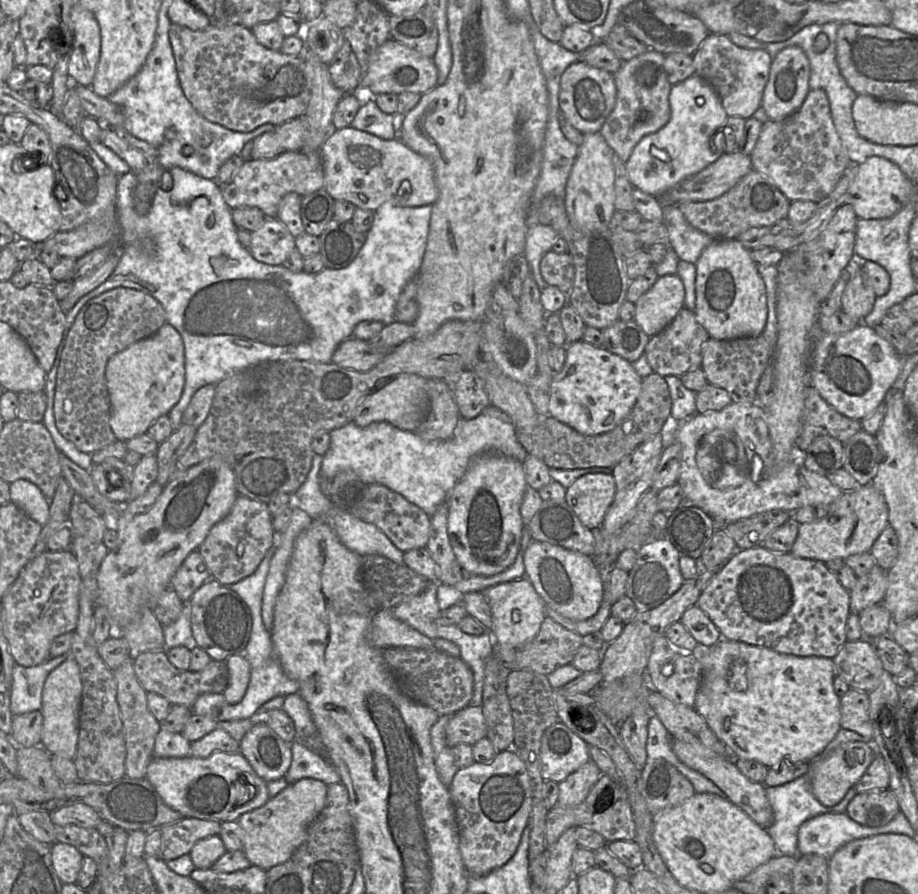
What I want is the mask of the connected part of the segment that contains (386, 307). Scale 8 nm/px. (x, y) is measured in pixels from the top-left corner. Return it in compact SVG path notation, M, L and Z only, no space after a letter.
M102 142L90 143L90 145L102 161L116 175L120 176L116 193L116 208L121 228L121 237L119 237L119 241L121 242L121 252L120 261L111 275L119 275L120 278L130 276L130 279L124 279L117 287L136 289L145 292L158 300L165 310L167 323L173 326L183 339L185 385L178 403L168 414L173 432L181 427L184 411L187 409L193 395L202 386L208 384L216 385L221 380L232 376L236 372L248 369L263 362L304 360L325 364L331 363L333 353L338 345L345 339L352 337L353 330L358 323L362 321L378 321L386 326L395 321L395 308L399 295L405 285L413 277L417 276L424 259L433 205L409 207L397 206L390 202L386 202L374 211L374 221L370 230L366 233L365 243L355 259L346 267L340 269L324 268L324 270L319 273L309 274L305 271L299 273L291 272L283 265L265 264L257 261L252 256L249 249L241 245L238 239L237 227L232 219L232 209L225 202L221 186L217 181L200 177L180 167L173 167L170 169L174 183L173 188L166 191L160 187L155 194L151 210L146 215L140 215L134 208L135 173L131 171L130 166Z

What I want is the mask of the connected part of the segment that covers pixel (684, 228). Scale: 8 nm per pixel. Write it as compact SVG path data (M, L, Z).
M662 203L662 211L668 245L680 260L695 265L703 250L717 239L712 239L689 224L678 205Z

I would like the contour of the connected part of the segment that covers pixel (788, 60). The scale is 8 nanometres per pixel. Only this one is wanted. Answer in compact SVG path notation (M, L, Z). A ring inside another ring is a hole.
M799 46L786 47L772 58L769 78L762 97L762 107L768 119L774 121L783 120L801 107L810 90L809 76L810 63L806 54Z

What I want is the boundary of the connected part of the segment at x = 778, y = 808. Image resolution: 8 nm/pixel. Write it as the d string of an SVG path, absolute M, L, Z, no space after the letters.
M808 774L780 786L766 787L765 791L774 816L773 823L767 828L767 832L773 838L778 854L787 856L798 855L798 830L803 822L827 812L846 813L849 802L858 793L856 787L853 786L837 805L824 806L813 795L811 778Z

